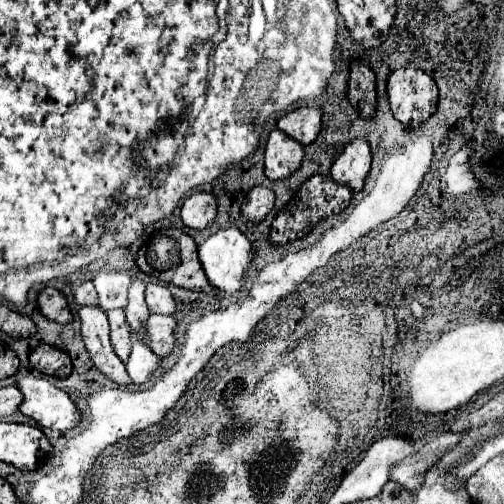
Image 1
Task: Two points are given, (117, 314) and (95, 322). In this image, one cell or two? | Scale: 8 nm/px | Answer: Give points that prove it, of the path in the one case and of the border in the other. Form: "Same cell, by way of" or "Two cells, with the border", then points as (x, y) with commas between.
Two cells, with the border (107, 312), (109, 336), (114, 353), (125, 362)

